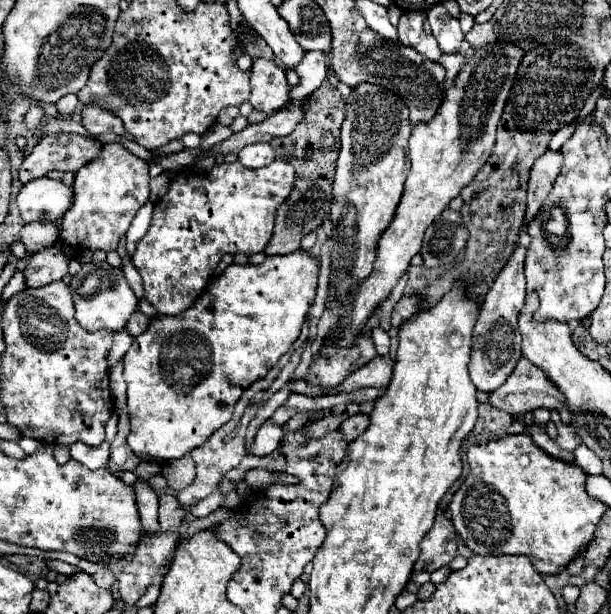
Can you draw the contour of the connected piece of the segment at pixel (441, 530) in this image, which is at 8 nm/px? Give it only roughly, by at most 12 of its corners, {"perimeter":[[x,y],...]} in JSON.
{"perimeter":[[436,516],[414,572],[434,572],[458,554],[448,516]]}

